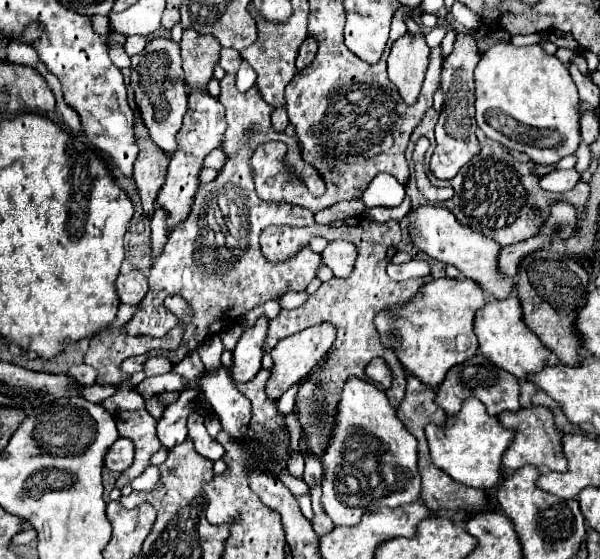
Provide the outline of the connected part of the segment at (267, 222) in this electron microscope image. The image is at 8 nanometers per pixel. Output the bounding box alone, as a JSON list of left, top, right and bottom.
[124,75,324,363]

